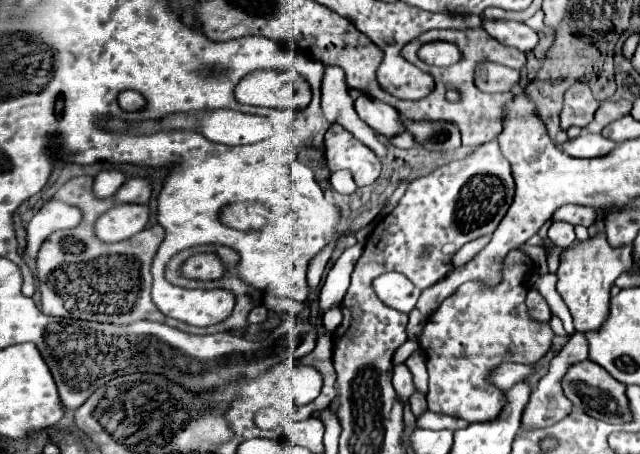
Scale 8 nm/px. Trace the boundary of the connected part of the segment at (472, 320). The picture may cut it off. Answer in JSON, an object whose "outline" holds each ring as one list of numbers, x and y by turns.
{"outline":[[510,250,502,262,502,282,500,284,484,286,480,284,480,280,466,282,452,296,448,296,438,306,436,312,430,314,420,334,420,346,424,350,426,366,430,374,428,410,456,416,466,422,494,420,494,416,498,416,498,412,502,410,504,398,502,398,502,390,490,386,490,382,486,380,490,370,502,362,536,362,550,350,550,342,554,336,552,328,548,324,532,322,528,318,528,310,524,304,528,288,522,286,522,280,530,272,530,268,532,268,532,260,524,252]]}

